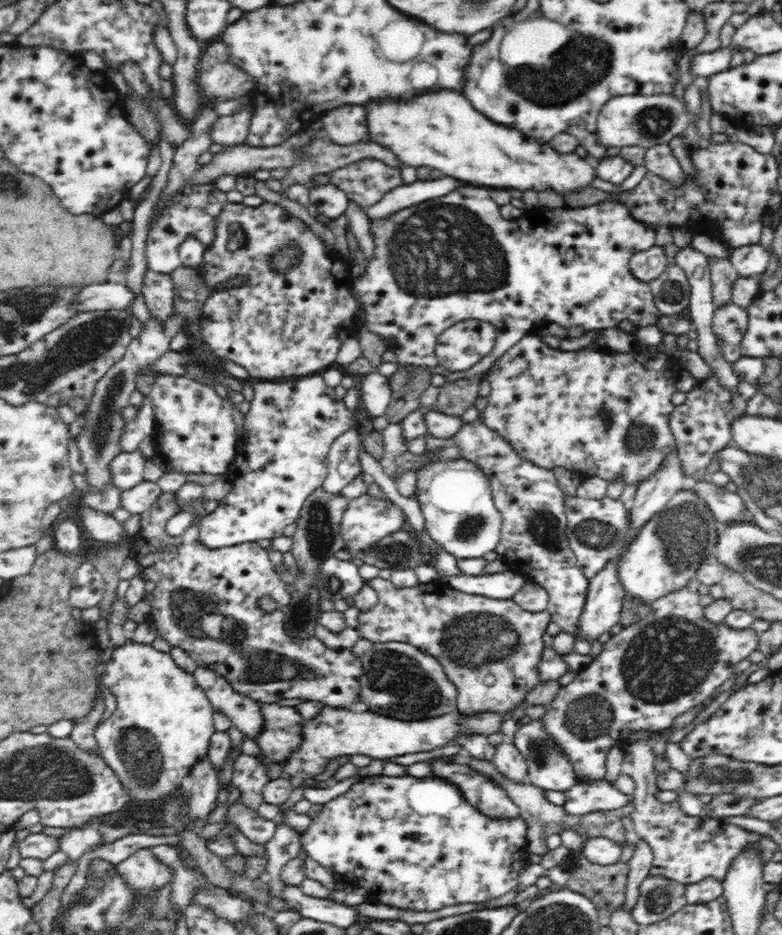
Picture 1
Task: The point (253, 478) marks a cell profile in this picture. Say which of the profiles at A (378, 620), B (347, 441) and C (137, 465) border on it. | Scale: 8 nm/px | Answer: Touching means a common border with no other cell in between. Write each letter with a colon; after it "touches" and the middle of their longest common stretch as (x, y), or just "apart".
A: apart
B: touches (329, 451)
C: apart

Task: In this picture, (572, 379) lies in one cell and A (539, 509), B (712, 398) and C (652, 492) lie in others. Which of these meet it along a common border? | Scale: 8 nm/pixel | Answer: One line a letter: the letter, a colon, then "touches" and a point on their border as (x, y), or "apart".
A: touches (513, 447)
B: touches (671, 429)
C: touches (660, 467)

